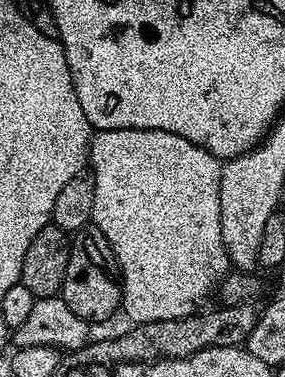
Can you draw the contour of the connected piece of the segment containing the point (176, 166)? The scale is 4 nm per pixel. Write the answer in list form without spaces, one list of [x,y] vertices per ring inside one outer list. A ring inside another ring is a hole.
[[[107,129],[98,131],[89,141],[89,161],[93,184],[95,185],[95,209],[92,226],[107,237],[107,245],[111,245],[111,253],[115,253],[117,268],[121,271],[121,306],[120,310],[130,320],[130,324],[150,323],[151,321],[175,321],[194,314],[202,306],[201,303],[213,290],[222,286],[223,280],[231,270],[229,254],[223,245],[223,229],[219,213],[219,181],[221,180],[222,160],[212,155],[207,149],[187,141],[187,137],[179,137],[175,133],[167,133],[159,129]]]

